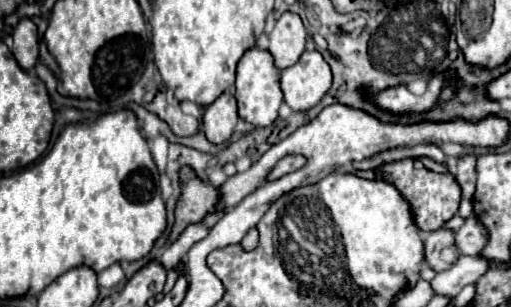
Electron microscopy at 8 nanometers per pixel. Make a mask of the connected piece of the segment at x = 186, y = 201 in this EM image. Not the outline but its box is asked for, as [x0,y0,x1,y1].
[169,166,221,242]

